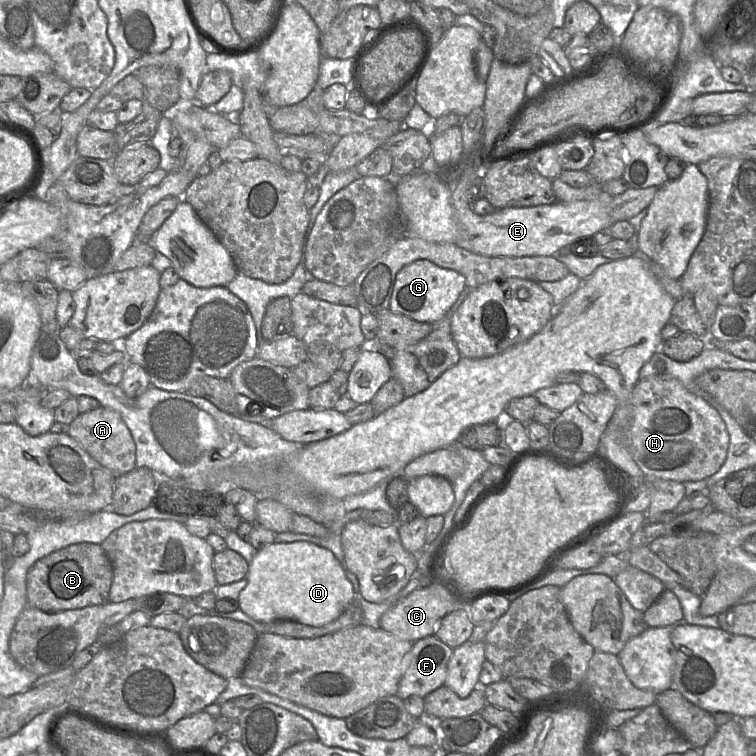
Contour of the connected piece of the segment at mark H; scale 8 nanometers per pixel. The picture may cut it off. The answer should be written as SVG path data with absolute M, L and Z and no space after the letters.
M668 375L639 380L631 395L633 418L629 428L629 451L646 479L672 480L681 483L699 481L714 475L724 464L730 443L725 423L704 399L688 391Z

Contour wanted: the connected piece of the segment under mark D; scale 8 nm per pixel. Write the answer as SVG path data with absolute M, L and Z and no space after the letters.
M310 542L276 543L259 549L249 563L248 583L240 591L239 608L260 622L293 620L323 626L354 602L353 585L332 551Z

